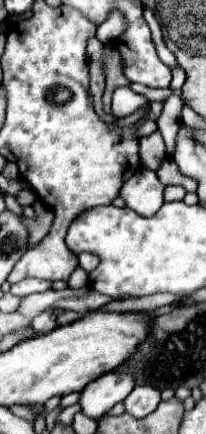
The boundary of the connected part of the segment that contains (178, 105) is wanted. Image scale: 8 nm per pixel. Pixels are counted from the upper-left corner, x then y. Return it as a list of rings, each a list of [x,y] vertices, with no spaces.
[[[171,95],[166,99],[157,119],[158,130],[164,139],[169,157],[173,157],[175,151],[175,139],[182,123],[181,110],[183,106],[184,104],[179,97]]]

